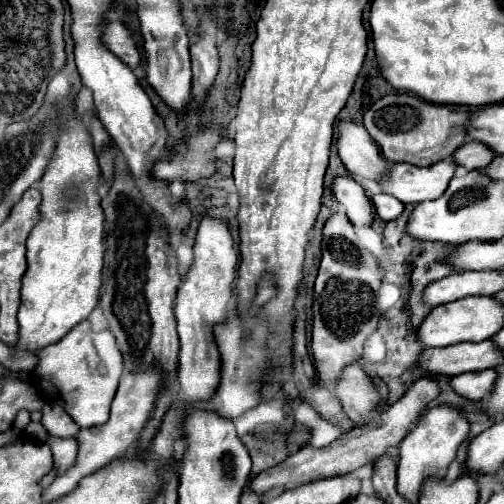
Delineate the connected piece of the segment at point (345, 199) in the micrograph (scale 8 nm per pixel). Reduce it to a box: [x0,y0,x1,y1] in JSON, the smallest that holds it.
[333,176,373,226]

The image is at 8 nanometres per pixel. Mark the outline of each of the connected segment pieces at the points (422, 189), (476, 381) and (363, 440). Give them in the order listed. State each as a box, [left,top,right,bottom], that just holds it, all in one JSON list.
[[379,158,457,204],[449,368,497,400],[251,378,439,494]]

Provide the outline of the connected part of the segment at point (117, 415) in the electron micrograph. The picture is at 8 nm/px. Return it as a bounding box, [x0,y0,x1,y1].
[43,370,161,502]

